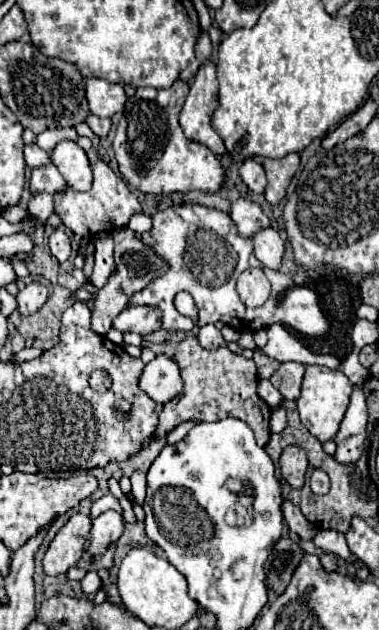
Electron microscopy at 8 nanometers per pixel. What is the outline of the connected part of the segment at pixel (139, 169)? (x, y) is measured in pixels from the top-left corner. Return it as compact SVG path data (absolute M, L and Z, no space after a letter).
M183 80L167 90L161 88L137 88L135 96L129 98L119 120L113 150L119 162L119 172L137 190L147 194L169 194L169 192L217 192L225 174L209 148L193 148L191 140L179 126L179 112L183 108L189 86Z

